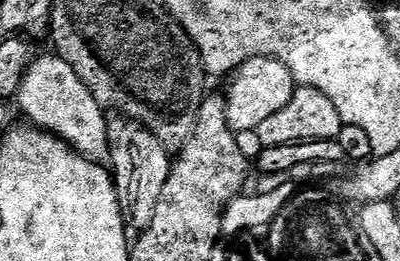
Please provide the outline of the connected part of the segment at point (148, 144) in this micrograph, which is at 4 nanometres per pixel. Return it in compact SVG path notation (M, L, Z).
M128 117L110 118L109 158L111 174L117 185L117 200L121 206L121 216L125 218L126 228L140 233L153 224L155 205L159 205L159 193L167 185L171 160L170 152L153 136L142 123Z

